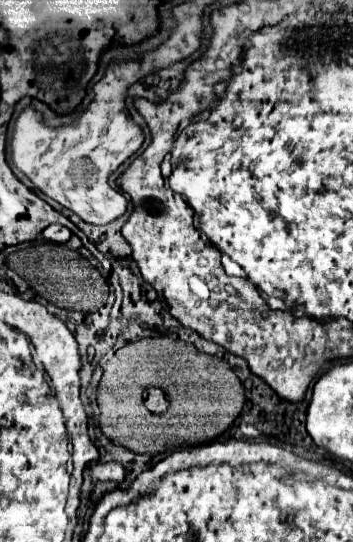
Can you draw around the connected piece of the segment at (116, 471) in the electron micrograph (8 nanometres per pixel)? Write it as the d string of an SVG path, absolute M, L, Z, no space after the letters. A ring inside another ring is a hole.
M105 462L105 464L95 464L91 468L91 476L93 476L93 482L101 480L101 482L107 482L107 480L113 480L117 484L123 482L125 478L125 468L121 462Z

